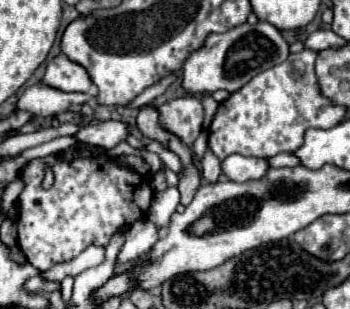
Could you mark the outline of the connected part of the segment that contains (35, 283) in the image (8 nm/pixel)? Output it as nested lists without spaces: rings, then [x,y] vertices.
[[[30,277],[26,283],[26,289],[28,291],[34,291],[34,289],[46,289],[46,291],[60,291],[60,283],[50,283],[50,281],[42,281],[38,277]]]

